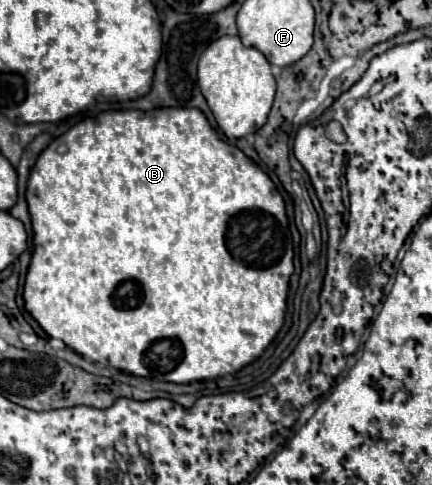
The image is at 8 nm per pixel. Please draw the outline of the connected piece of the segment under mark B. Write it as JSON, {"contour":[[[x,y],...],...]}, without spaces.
{"contour":[[[157,108],[147,112],[113,110],[79,122],[39,154],[27,182],[27,204],[35,246],[23,288],[25,308],[51,338],[63,340],[71,350],[93,362],[133,376],[175,384],[211,380],[235,374],[257,360],[285,322],[287,288],[293,274],[295,252],[283,198],[273,180],[237,146],[223,142],[207,122],[205,114],[197,108]]]}

